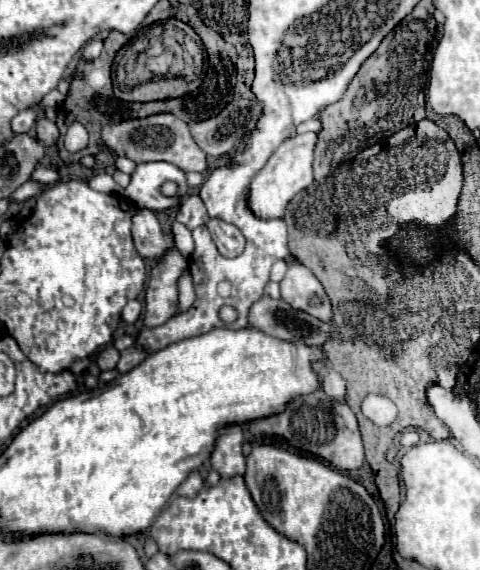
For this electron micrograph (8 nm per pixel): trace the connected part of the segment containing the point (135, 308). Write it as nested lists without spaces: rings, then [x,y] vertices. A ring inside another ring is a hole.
[[[130,300],[130,302],[126,304],[126,308],[122,310],[122,320],[126,320],[126,322],[136,322],[138,316],[140,316],[140,312],[142,312],[142,304],[140,304],[138,300]]]

